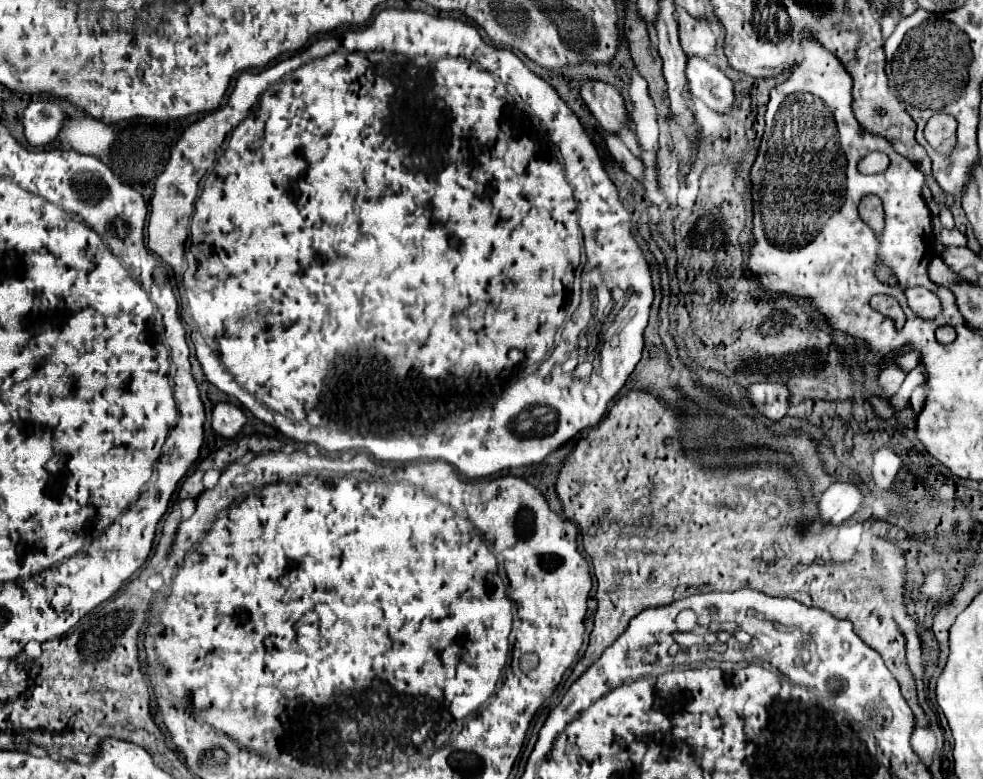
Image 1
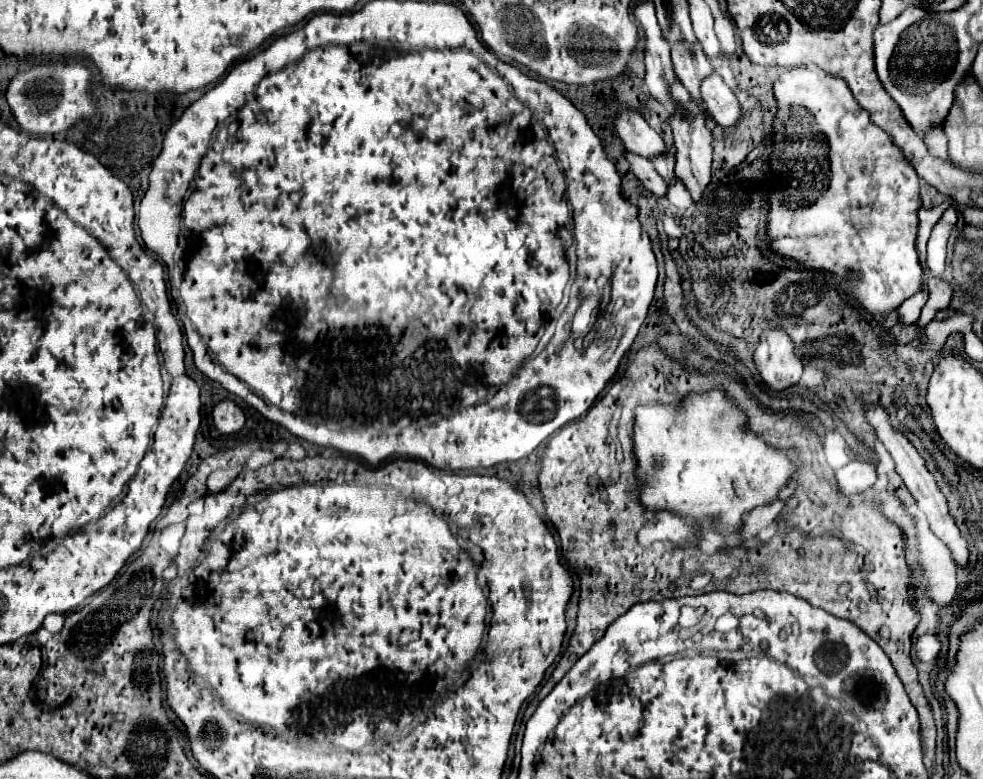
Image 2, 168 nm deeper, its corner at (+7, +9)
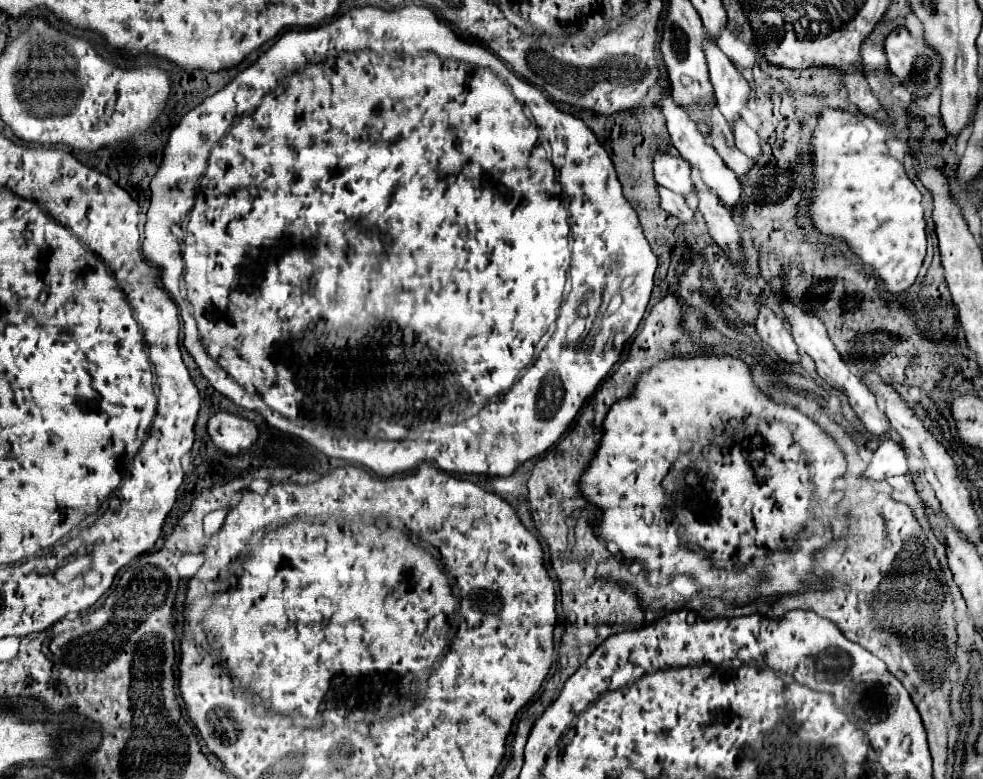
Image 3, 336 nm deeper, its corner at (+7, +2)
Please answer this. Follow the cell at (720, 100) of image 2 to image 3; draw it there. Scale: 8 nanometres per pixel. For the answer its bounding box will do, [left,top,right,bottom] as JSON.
[730,116,760,158]

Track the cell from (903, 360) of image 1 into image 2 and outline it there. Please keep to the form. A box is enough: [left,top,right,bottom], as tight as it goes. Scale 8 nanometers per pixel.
[918,275,952,327]

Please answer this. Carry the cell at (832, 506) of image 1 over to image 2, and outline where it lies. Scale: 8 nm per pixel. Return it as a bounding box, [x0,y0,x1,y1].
[836,459,878,495]

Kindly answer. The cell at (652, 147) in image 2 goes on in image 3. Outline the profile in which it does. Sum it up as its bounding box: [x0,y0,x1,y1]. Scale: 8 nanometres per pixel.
[652,150,694,194]

